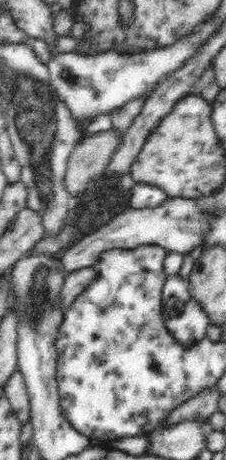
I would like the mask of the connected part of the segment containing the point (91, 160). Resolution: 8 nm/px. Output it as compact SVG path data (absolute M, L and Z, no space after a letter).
M109 129L94 133L74 148L63 179L64 189L70 199L77 200L94 179L103 173L121 141L122 136L116 136L116 132Z

